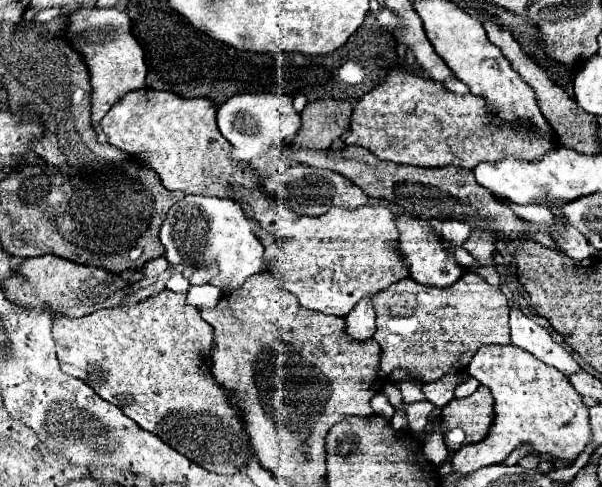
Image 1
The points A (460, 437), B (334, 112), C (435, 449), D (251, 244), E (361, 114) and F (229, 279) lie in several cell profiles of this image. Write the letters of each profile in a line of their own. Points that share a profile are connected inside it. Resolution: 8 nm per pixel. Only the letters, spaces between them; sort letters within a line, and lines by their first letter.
A
B
C
D F
E

